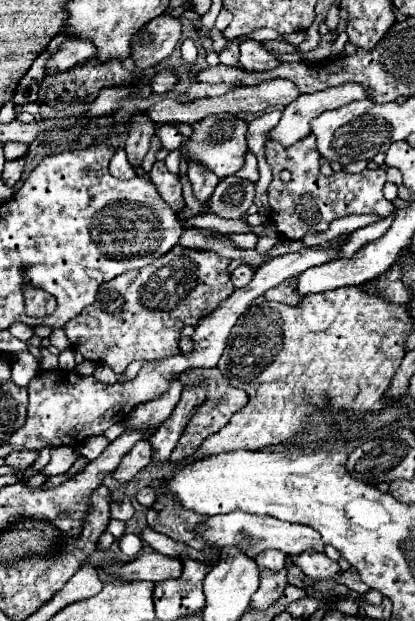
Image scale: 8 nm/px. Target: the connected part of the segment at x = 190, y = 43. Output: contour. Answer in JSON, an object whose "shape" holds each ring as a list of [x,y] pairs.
{"shape":[[[191,39],[183,41],[181,44],[181,54],[189,65],[194,65],[198,57],[198,49],[195,42]]]}

